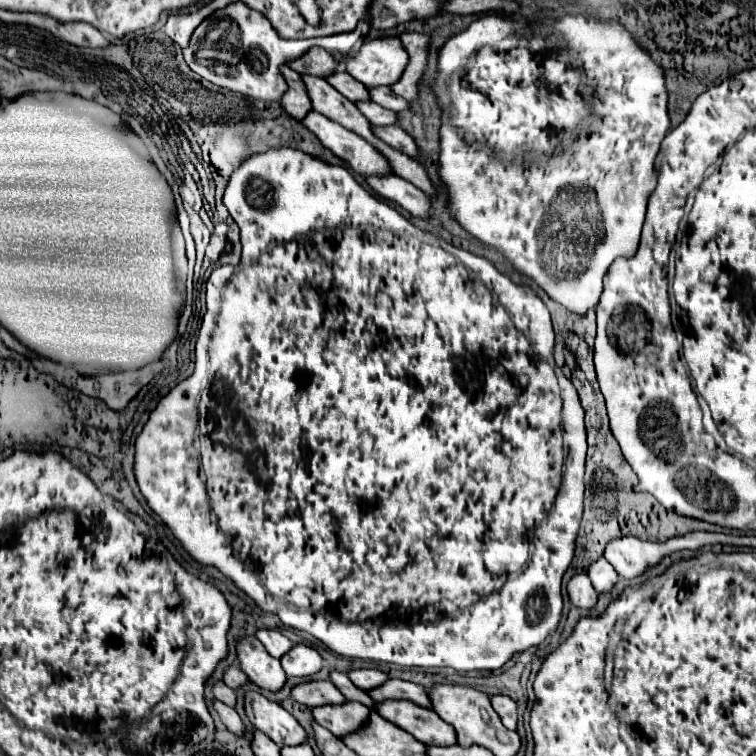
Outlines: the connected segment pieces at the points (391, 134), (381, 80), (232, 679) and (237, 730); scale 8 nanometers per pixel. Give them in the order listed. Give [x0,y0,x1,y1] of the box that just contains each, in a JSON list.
[[372,126,418,158],[330,38,408,88],[222,666,248,688],[212,700,244,734]]

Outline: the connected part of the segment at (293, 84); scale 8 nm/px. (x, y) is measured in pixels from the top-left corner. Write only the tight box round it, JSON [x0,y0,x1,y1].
[280,64,312,120]

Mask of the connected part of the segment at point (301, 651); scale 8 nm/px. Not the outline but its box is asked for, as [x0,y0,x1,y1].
[280,644,322,678]

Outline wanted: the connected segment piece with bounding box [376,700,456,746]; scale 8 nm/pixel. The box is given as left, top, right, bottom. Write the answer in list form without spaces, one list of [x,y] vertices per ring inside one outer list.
[[[388,700],[388,702],[378,702],[376,712],[428,746],[456,744],[454,728],[430,708],[422,708],[416,706],[414,702],[404,702],[404,700]]]

